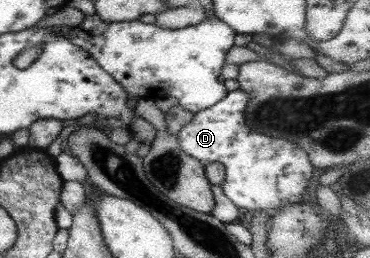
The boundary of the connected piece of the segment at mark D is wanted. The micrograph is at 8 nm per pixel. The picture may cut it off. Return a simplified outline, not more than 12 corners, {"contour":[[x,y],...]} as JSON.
{"contour":[[239,88],[193,114],[183,154],[246,212],[300,203],[306,154],[245,124]]}

